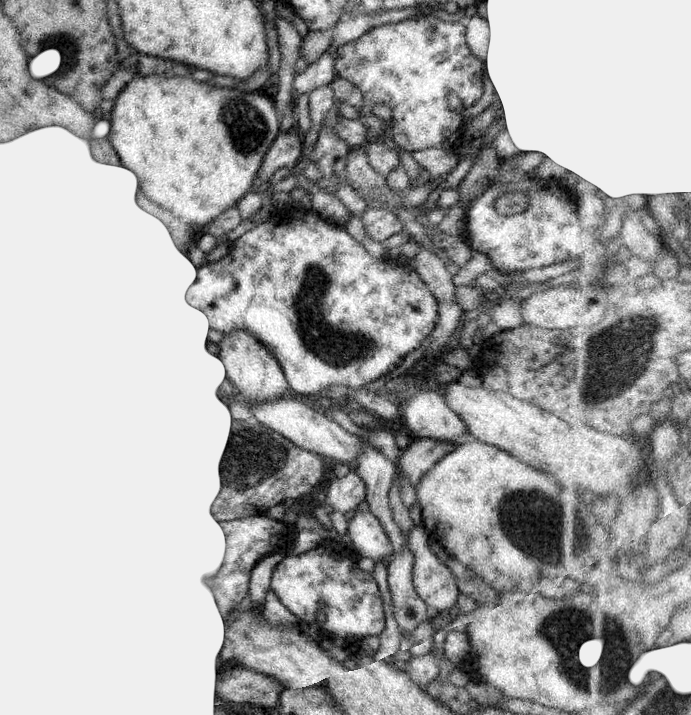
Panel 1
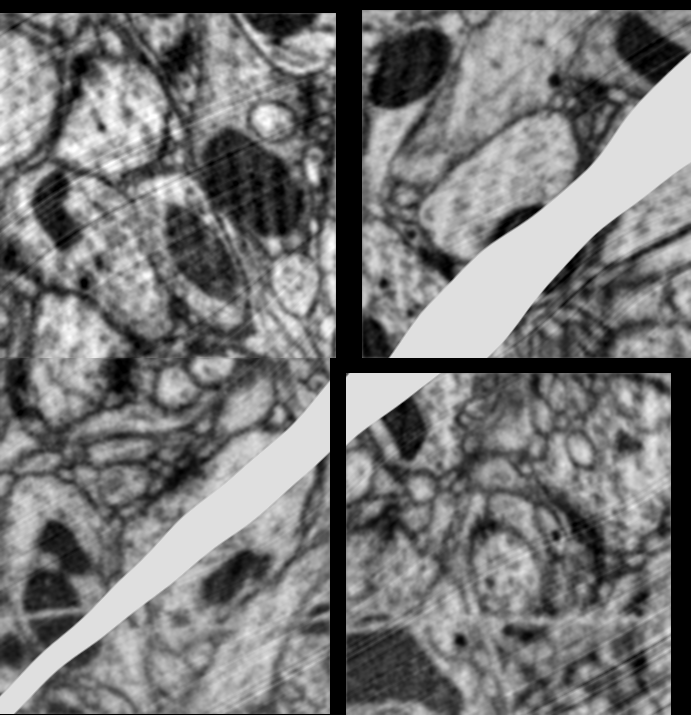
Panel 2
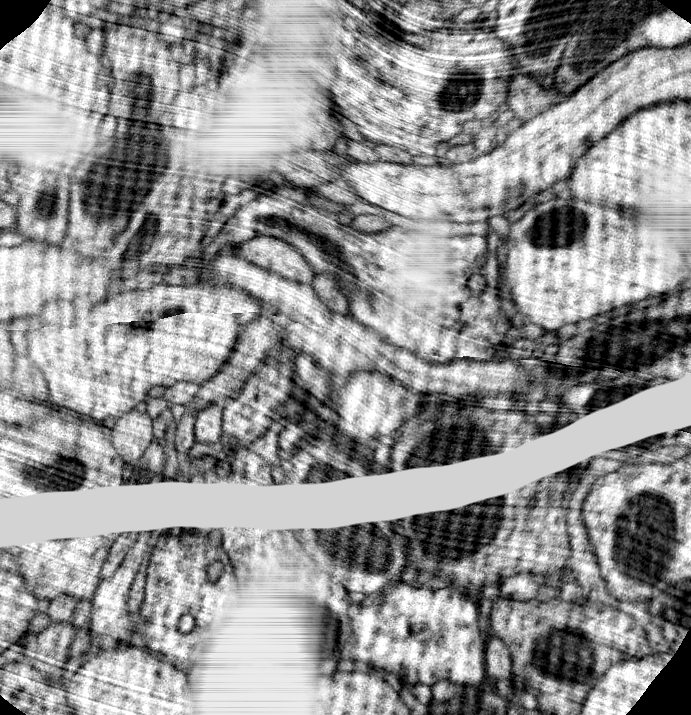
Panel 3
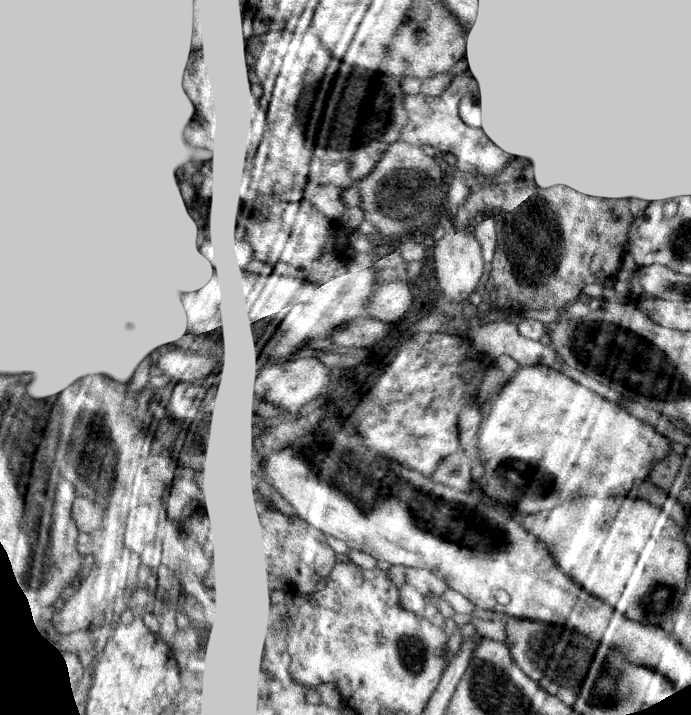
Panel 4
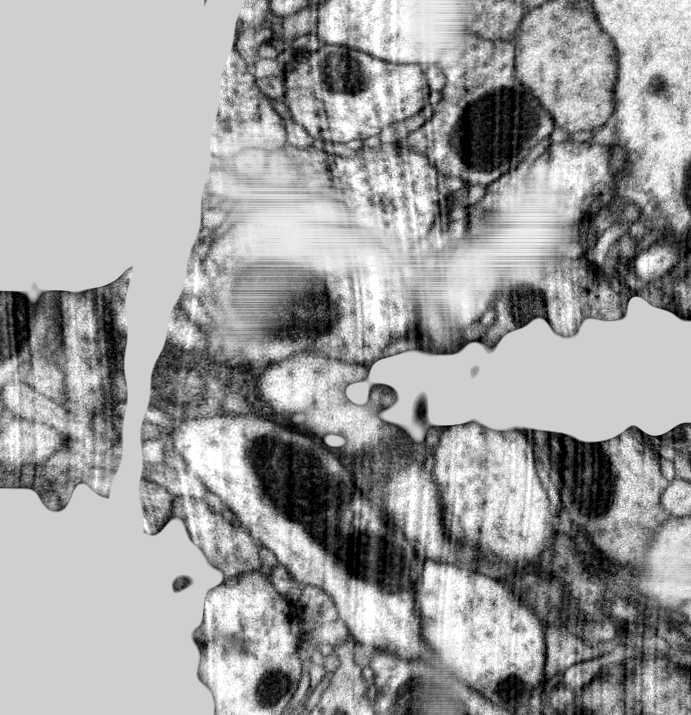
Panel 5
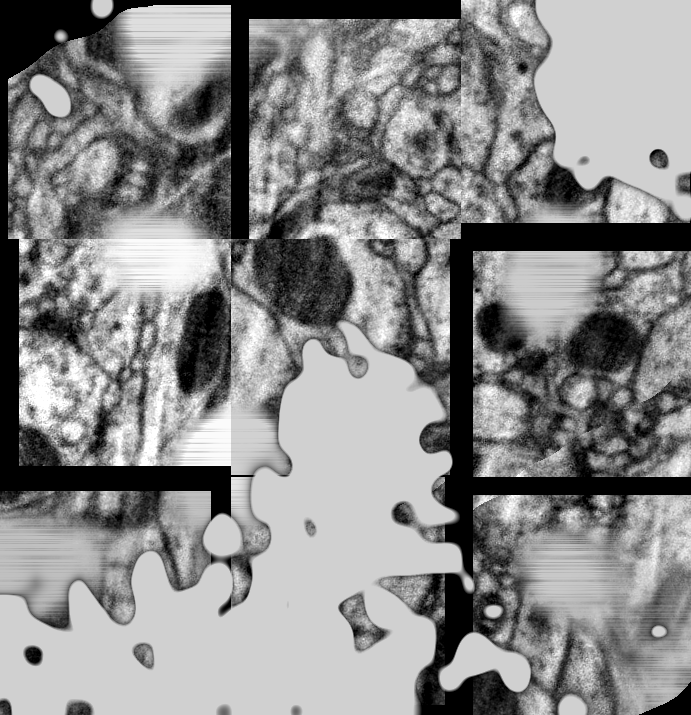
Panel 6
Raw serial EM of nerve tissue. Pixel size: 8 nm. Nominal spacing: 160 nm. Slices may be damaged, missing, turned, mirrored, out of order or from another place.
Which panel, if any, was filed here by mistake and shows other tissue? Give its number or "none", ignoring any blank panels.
none

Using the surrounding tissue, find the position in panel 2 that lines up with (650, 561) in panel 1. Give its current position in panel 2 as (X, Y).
(166, 674)

